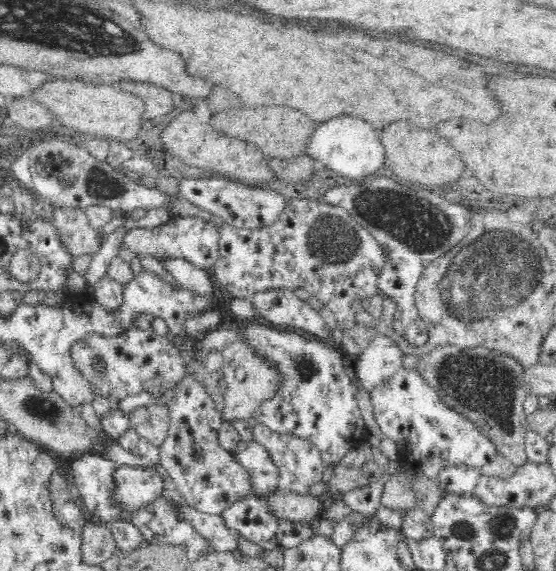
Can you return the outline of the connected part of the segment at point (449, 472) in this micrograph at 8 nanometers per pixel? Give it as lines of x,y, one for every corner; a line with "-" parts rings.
451,465
437,478
437,482
446,493
461,496
473,495
480,479
480,470
467,465

